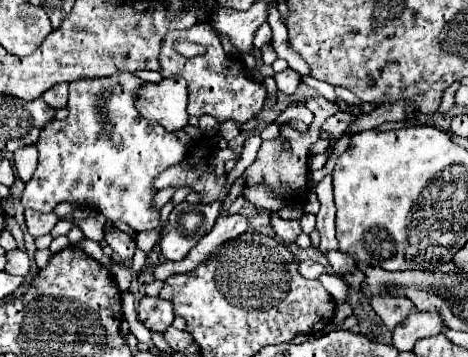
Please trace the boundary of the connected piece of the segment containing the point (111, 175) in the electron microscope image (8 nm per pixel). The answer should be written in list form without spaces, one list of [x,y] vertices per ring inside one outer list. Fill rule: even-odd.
[[[119,72],[107,78],[95,80],[77,80],[69,84],[69,116],[61,122],[53,120],[41,128],[37,148],[39,148],[39,166],[33,178],[27,182],[25,192],[21,196],[23,208],[33,208],[39,212],[51,212],[55,204],[65,202],[87,202],[93,210],[101,212],[111,222],[129,224],[133,230],[155,230],[159,226],[161,214],[153,206],[153,198],[157,190],[153,188],[153,180],[167,170],[183,162],[187,156],[185,146],[177,140],[175,134],[163,130],[159,124],[149,124],[135,108],[137,92],[145,86],[141,78],[133,72]]]

